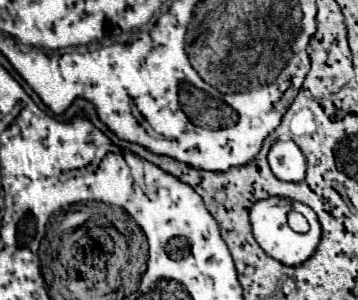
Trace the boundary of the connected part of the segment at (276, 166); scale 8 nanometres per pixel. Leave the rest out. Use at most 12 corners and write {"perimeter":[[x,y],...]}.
{"perimeter":[[293,140],[269,150],[269,166],[283,182],[303,182],[307,162]]}

